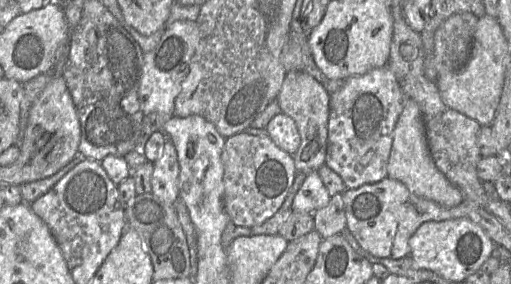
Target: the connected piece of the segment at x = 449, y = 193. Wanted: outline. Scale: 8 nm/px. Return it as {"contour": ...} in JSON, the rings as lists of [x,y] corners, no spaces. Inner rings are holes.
{"contour":[[[411,99],[405,102],[394,128],[388,177],[402,182],[411,193],[444,207],[455,207],[463,201],[461,190],[436,167],[429,152],[422,113],[418,104]]]}

